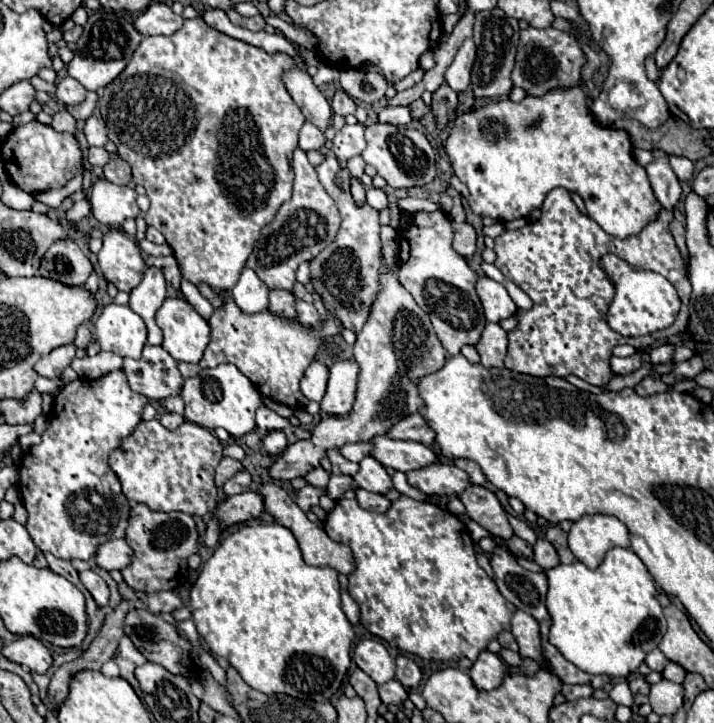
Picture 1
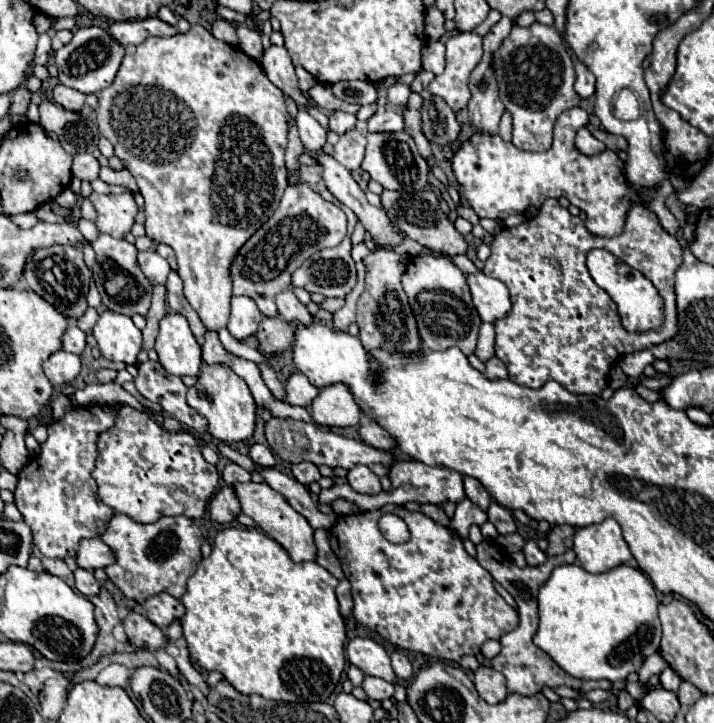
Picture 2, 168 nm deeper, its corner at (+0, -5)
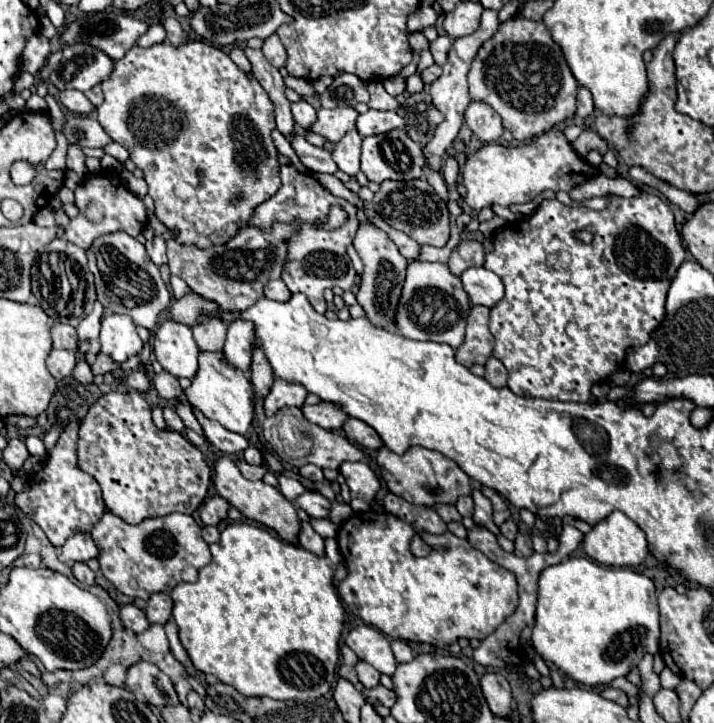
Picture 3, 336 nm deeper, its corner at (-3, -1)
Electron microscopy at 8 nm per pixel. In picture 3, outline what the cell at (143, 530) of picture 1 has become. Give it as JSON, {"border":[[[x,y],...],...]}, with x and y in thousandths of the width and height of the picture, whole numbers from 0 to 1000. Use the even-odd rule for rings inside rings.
{"border":[[[148,708],[129,730],[126,741],[137,755],[140,791],[162,811],[162,816],[182,827],[207,830],[216,819],[238,822],[244,811],[272,805],[277,788],[294,777],[294,761],[283,747],[280,728],[263,711],[204,716],[185,728],[157,708]]]}

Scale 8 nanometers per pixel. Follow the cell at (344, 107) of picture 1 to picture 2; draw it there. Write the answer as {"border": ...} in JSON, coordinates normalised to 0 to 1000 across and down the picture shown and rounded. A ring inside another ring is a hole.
{"border":[[[466,155],[461,160],[461,177],[472,185],[480,185],[480,183],[497,177],[497,169],[500,169],[500,163],[494,158],[486,158],[486,155]]]}

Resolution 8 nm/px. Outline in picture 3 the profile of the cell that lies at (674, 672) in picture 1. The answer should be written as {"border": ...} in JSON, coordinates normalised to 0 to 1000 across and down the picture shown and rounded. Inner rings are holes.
{"border":[[[930,924],[924,929],[924,943],[927,943],[927,952],[947,952],[952,946],[952,935],[947,935],[938,924]]]}

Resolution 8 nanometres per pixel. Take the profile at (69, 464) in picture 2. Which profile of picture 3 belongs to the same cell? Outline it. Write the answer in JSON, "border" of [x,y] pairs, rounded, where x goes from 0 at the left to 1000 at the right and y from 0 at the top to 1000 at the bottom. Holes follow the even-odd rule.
{"border":[[[98,584],[81,614],[70,622],[62,647],[42,661],[42,675],[22,683],[22,700],[36,708],[64,739],[73,755],[87,755],[106,736],[126,736],[148,708],[137,667],[109,647],[106,636],[109,584]]]}

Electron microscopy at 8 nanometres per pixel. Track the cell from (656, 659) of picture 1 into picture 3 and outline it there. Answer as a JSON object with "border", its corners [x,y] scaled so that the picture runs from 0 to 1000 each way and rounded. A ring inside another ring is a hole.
{"border":[[[902,905],[902,910],[894,918],[896,935],[899,935],[899,957],[905,957],[908,963],[916,963],[927,949],[922,941],[922,932],[916,932],[913,927],[913,905]]]}

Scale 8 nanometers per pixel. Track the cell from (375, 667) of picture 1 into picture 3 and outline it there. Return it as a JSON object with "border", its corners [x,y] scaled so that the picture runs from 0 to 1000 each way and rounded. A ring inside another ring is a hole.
{"border":[[[521,866],[493,869],[482,885],[504,913],[521,918],[529,929],[549,935],[555,927],[555,913],[541,880]]]}

